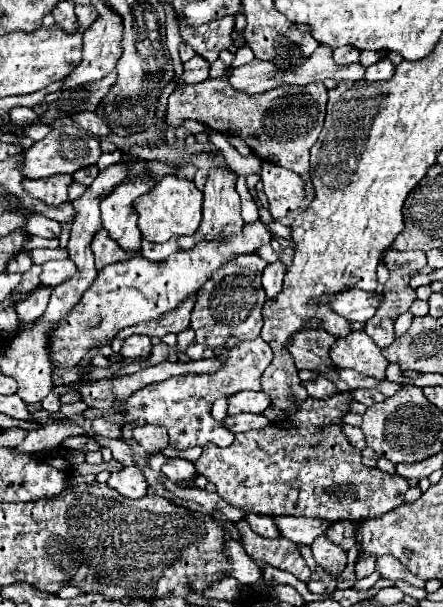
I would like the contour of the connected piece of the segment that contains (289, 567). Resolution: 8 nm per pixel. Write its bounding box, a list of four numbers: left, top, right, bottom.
[237,519,309,583]

